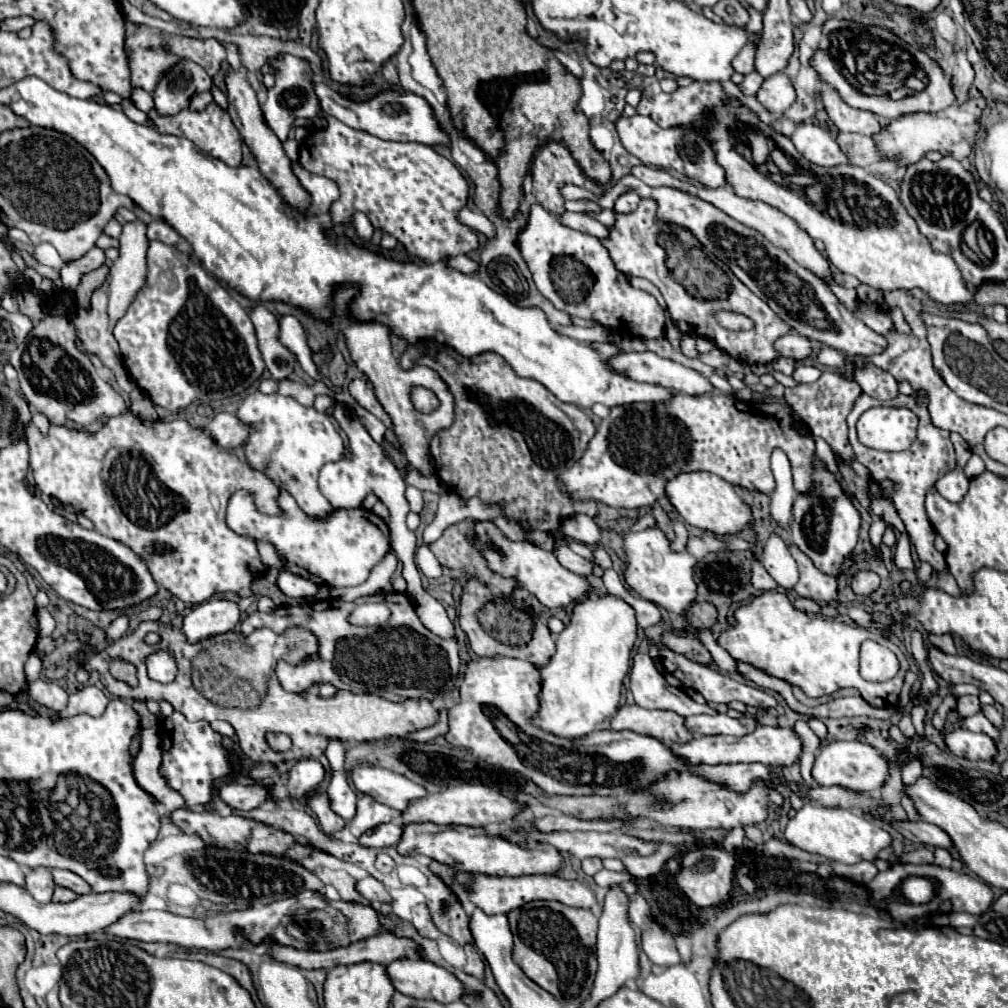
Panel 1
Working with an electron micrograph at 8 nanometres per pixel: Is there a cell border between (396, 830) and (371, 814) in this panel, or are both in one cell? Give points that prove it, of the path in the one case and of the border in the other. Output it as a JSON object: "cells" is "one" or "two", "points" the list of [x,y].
{"cells":"two","points":[[358,838],[363,833],[369,832],[371,829],[377,828],[377,825],[382,825],[383,823],[402,824]]}

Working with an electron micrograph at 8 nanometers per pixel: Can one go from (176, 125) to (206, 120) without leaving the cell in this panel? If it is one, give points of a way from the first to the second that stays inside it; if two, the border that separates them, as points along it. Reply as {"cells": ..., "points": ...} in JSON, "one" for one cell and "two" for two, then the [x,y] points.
{"cells":"one","points":[[176,122]]}

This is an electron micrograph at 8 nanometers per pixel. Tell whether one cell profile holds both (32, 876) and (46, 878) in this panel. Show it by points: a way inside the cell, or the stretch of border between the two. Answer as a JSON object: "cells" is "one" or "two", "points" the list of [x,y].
{"cells":"one","points":[[39,878]]}

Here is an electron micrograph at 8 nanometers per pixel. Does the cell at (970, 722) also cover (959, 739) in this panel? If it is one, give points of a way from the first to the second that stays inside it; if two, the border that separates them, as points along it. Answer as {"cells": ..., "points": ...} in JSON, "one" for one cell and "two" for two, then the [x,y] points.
{"cells":"two","points":[[963,726],[964,728],[969,729],[969,731],[985,733],[985,735],[988,735],[990,738],[993,738],[993,741],[996,741],[997,744]]}

